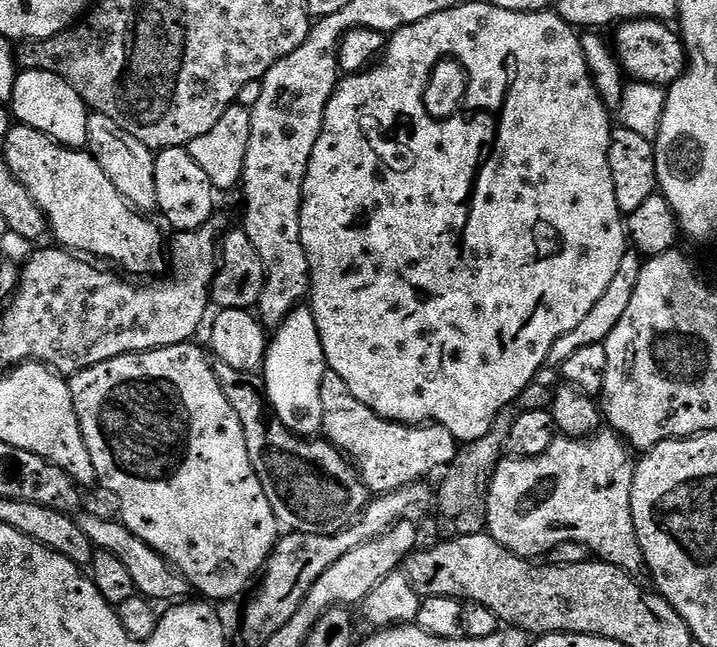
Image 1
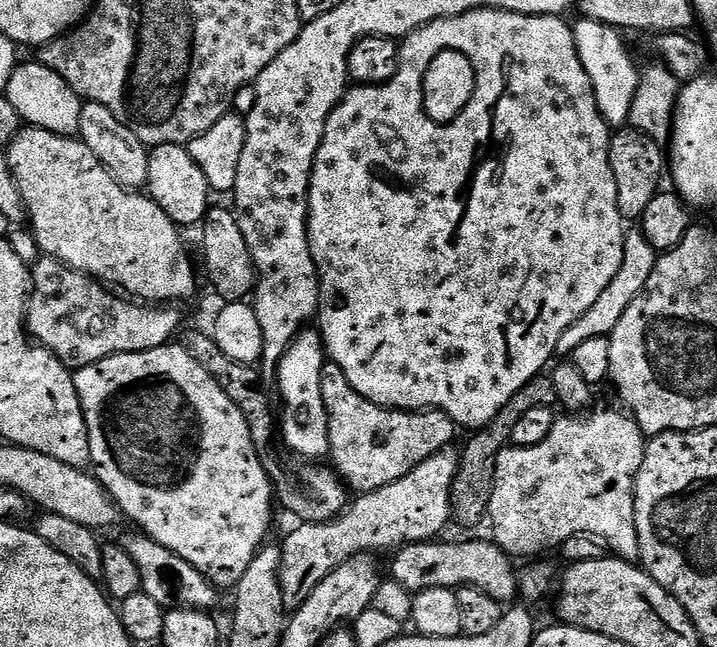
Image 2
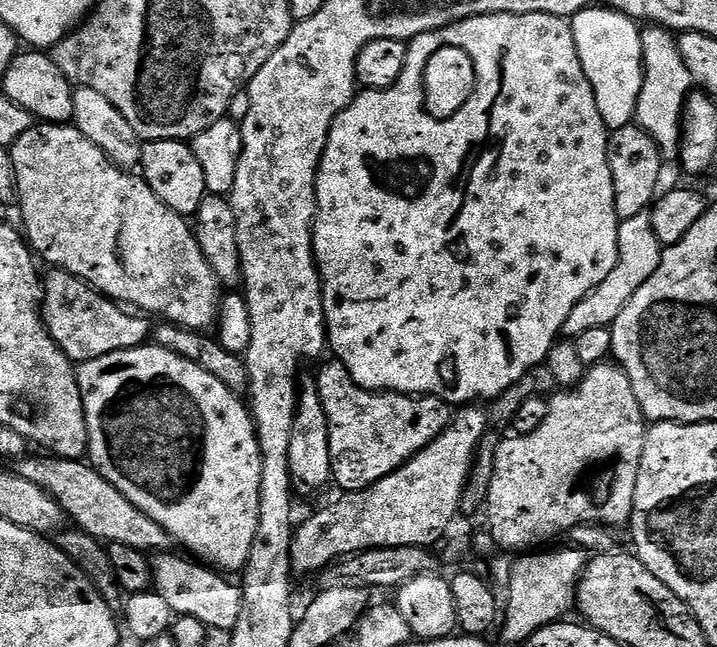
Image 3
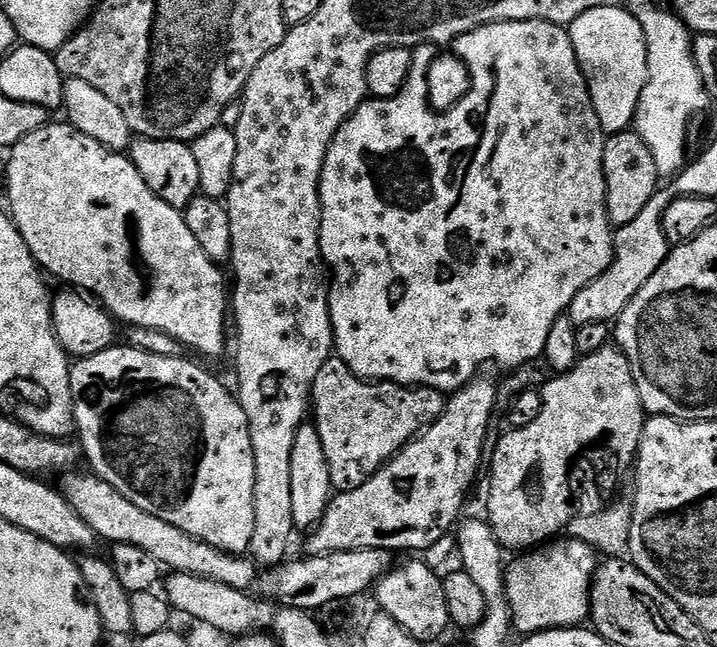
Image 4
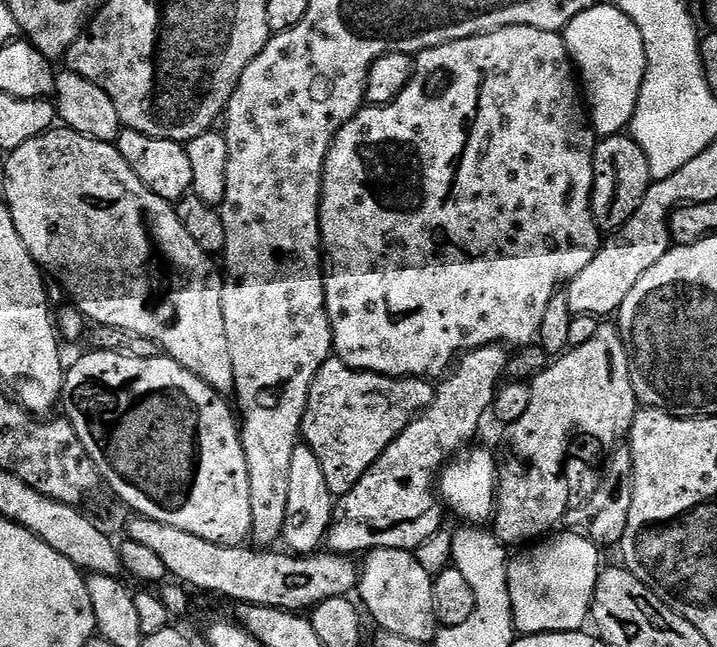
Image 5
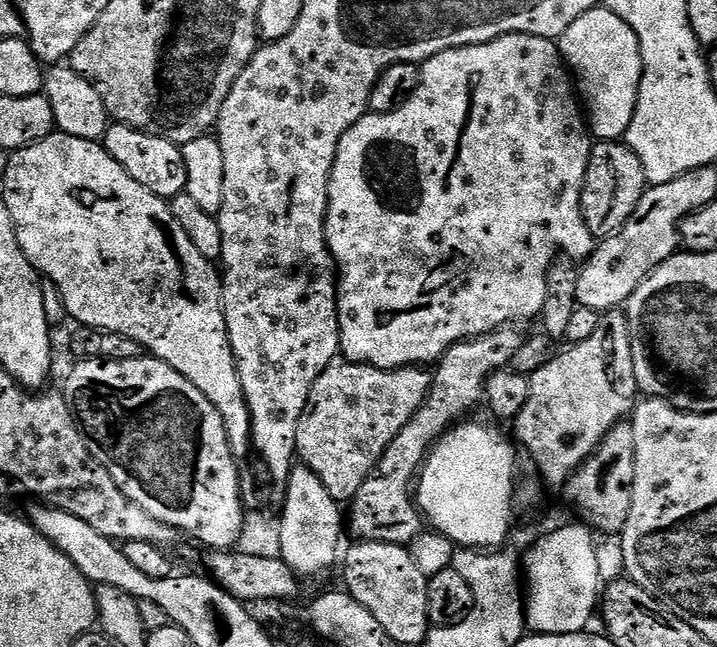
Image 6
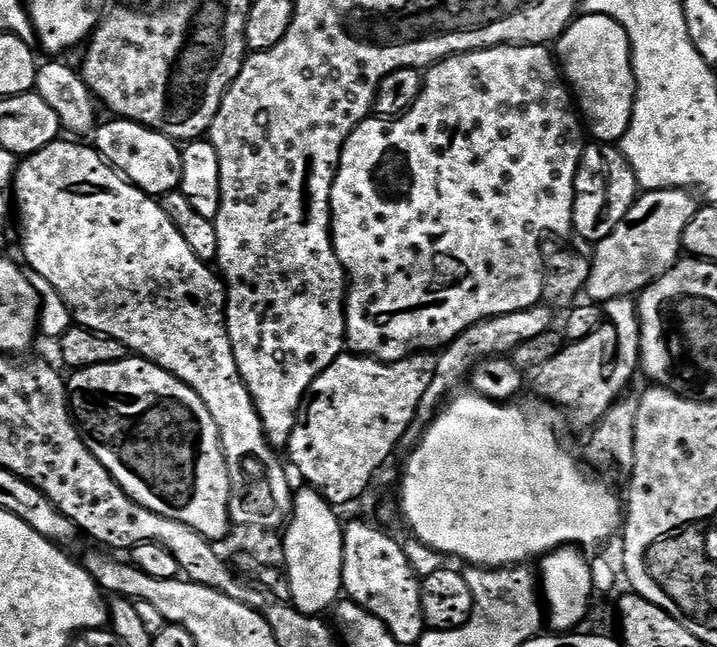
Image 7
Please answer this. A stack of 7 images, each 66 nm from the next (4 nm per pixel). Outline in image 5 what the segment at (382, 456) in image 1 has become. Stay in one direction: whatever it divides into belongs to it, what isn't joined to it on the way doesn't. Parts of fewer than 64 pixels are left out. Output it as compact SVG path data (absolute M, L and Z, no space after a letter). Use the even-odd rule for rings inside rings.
M330 358L318 370L314 382L310 386L310 394L304 411L302 425L303 443L314 450L314 458L318 458L322 466L322 474L326 474L326 486L332 491L333 497L344 496L378 462L382 450L422 415L434 402L436 390L433 381L419 376L379 376L376 372L360 372L357 368L346 366L339 358Z

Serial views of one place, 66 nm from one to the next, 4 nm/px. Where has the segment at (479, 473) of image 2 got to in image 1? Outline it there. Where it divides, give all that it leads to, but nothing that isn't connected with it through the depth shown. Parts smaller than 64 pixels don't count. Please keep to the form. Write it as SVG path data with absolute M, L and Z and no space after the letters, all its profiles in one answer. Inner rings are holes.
M533 382L522 390L522 394L516 400L515 404L507 404L499 414L496 415L496 421L492 423L491 432L487 432L482 438L469 440L456 453L456 461L447 469L448 477L444 480L440 492L438 488L438 512L444 515L444 520L452 524L456 516L465 512L468 517L465 518L465 529L472 532L484 532L488 518L488 509L486 501L488 499L488 488L492 484L492 479L496 473L496 468L501 460L505 459L508 446L508 435L514 427L514 422L518 422L521 412L529 412L535 408L544 408L551 405L553 400L553 389L547 388L541 382Z

